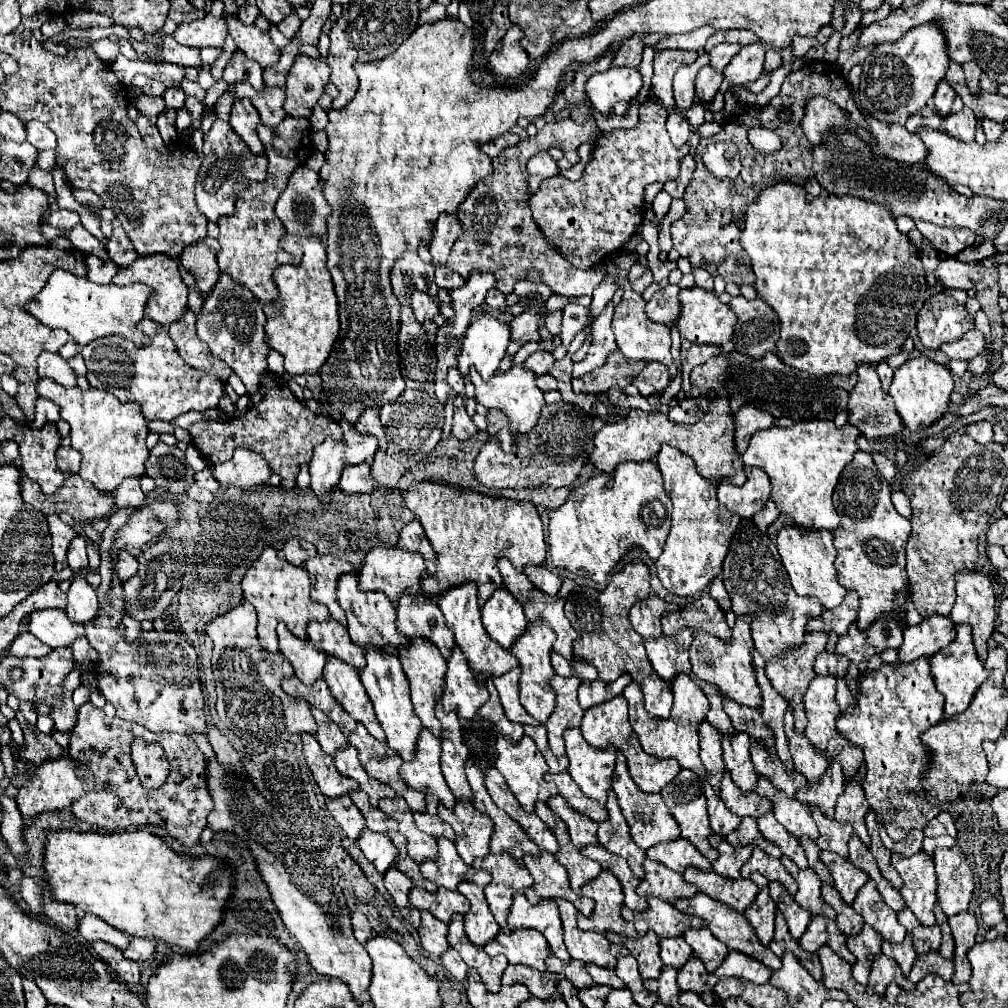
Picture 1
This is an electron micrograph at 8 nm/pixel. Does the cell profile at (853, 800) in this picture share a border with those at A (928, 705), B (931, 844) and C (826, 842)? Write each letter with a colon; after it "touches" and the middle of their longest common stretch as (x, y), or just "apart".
A: touches (863, 788)
B: apart
C: touches (845, 822)

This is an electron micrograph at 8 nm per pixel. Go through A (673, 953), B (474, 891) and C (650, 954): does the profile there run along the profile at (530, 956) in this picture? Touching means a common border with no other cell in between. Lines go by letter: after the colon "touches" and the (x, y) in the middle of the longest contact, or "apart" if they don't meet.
A: apart
B: touches (492, 939)
C: apart

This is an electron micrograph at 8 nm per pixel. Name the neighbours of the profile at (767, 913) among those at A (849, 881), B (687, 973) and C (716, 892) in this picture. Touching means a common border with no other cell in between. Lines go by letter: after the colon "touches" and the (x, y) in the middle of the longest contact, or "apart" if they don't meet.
A: apart
B: apart
C: touches (755, 896)

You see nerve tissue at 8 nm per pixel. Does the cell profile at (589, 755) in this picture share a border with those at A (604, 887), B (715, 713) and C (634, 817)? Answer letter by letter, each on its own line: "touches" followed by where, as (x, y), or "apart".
A: apart
B: apart
C: touches (613, 770)

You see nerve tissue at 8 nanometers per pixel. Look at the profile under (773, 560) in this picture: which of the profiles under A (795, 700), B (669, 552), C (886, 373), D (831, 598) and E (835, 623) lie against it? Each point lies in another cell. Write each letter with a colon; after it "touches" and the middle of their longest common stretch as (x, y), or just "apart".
A: touches (788, 651)
B: touches (729, 547)
C: apart
D: touches (791, 584)
E: touches (810, 619)

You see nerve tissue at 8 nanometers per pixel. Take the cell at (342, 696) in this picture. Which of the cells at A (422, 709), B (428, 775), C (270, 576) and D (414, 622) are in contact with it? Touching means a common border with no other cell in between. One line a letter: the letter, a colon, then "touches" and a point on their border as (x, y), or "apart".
A: apart
B: apart
C: apart
D: apart

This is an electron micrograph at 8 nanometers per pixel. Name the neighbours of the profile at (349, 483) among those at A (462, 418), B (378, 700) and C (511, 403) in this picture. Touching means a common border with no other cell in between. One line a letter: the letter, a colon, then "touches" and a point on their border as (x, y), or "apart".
A: apart
B: apart
C: apart

